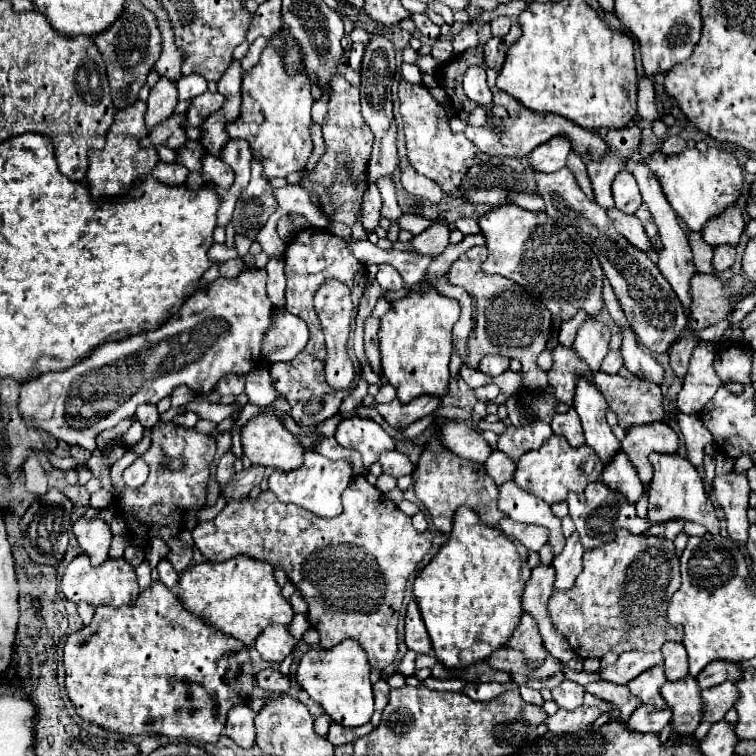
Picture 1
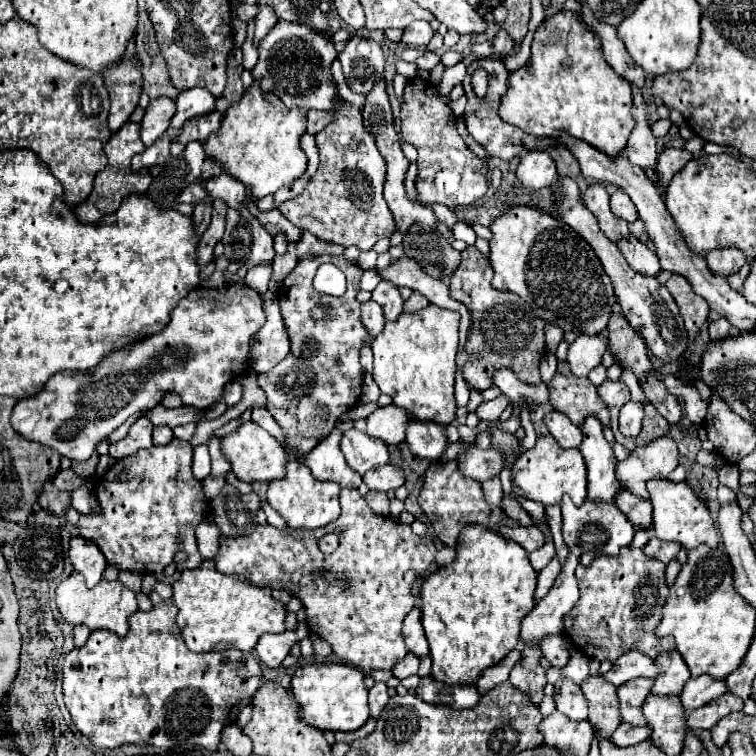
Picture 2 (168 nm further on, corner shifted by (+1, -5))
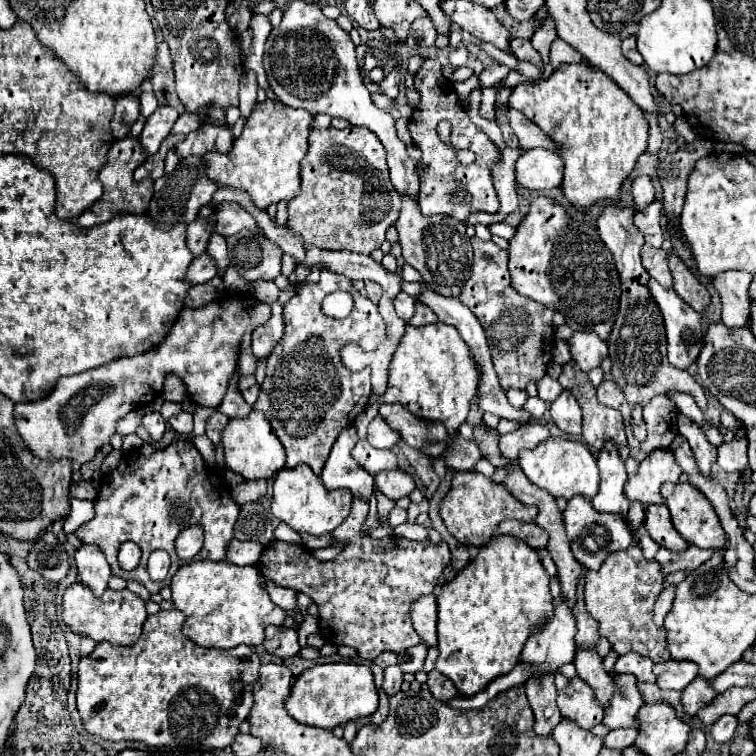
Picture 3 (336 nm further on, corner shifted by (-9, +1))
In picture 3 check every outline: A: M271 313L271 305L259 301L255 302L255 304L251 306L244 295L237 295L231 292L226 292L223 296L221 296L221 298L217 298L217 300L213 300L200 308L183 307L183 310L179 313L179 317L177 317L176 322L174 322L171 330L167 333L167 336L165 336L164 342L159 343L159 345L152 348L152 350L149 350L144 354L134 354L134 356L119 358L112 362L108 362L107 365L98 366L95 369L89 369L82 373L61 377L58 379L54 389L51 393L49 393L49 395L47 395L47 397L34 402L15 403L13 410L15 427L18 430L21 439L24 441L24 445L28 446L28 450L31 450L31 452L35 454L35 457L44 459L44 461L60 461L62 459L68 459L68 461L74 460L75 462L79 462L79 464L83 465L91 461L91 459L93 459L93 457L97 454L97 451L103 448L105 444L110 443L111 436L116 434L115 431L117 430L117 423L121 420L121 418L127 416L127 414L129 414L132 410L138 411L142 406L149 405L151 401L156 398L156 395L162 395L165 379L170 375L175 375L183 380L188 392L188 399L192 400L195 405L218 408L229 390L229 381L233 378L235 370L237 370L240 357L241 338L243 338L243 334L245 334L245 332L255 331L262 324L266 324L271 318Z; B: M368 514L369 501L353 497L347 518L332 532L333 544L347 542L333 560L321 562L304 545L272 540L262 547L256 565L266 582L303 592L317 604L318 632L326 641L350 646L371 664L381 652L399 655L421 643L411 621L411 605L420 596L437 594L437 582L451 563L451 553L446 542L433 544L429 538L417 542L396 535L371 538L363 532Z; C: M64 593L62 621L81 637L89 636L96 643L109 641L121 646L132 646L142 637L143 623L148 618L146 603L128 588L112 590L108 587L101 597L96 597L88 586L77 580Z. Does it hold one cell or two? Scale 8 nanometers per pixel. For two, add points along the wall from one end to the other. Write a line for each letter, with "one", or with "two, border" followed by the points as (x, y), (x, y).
A: one
B: one
C: one

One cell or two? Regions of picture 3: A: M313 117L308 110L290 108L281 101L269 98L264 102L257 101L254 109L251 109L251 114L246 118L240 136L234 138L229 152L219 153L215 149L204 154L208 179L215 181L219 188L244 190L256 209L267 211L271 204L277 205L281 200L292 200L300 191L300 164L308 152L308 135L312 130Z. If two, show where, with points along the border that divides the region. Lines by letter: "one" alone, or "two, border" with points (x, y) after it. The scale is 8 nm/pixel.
A: one

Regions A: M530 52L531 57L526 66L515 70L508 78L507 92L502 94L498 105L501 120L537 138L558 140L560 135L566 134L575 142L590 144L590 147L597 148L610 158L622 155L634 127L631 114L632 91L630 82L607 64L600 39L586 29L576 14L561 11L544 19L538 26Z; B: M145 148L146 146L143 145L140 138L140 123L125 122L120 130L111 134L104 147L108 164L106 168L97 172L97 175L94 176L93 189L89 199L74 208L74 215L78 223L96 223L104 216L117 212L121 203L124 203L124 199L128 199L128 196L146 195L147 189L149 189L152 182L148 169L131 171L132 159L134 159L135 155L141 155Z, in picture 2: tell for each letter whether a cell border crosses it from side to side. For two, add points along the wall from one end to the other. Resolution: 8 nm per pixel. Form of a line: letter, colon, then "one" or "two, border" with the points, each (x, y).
A: one
B: one

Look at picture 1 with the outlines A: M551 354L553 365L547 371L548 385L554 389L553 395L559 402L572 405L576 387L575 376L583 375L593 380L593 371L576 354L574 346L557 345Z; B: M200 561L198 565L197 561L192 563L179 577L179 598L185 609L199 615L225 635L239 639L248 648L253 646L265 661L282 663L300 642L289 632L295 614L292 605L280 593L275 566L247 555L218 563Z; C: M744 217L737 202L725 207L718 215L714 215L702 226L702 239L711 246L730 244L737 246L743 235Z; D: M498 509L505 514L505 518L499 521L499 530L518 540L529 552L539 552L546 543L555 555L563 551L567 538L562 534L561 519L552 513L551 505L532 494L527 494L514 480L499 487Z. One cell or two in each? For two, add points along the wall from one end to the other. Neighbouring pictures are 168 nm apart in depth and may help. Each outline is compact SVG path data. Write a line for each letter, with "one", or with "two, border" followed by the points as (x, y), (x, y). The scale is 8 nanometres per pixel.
A: one
B: two, border (288, 626), (278, 623), (268, 626), (253, 641), (253, 645)
C: one
D: two, border (505, 516), (519, 522), (544, 526), (549, 531), (547, 543)

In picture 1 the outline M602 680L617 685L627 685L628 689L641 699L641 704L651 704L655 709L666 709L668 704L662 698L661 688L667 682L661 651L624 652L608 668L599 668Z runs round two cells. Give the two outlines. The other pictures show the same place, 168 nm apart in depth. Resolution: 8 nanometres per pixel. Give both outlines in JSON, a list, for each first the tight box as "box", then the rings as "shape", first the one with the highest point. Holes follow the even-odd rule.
[{"box":[597,651,663,685],"shape":[[[629,651],[618,656],[616,664],[611,664],[608,668],[599,668],[597,673],[602,680],[611,681],[617,685],[627,685],[646,669],[660,664],[663,664],[661,651],[646,653]]]},{"box":[627,664,668,709],"shape":[[[660,664],[646,669],[627,683],[627,686],[638,699],[641,699],[641,704],[651,704],[655,709],[666,709],[668,704],[661,695],[661,688],[666,682],[665,667]]]}]

